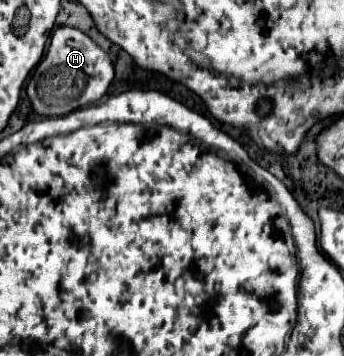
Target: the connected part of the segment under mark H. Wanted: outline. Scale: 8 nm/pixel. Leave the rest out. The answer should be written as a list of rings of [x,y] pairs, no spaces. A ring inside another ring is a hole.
[[[64,26],[54,30],[46,56],[34,68],[34,74],[26,84],[26,94],[36,114],[62,116],[74,112],[76,108],[98,102],[106,94],[112,78],[114,68],[108,52],[96,46],[84,32]]]

